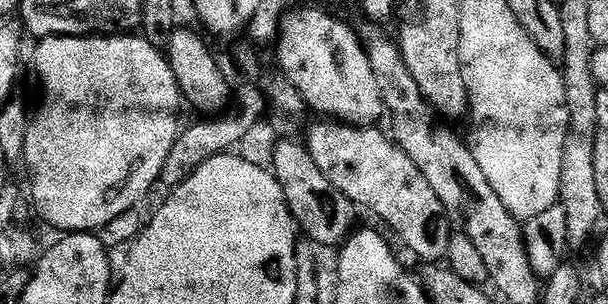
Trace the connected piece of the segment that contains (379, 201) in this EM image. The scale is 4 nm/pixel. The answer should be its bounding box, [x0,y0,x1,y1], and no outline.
[305,117,453,265]

